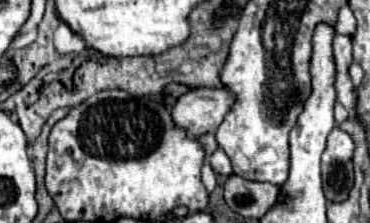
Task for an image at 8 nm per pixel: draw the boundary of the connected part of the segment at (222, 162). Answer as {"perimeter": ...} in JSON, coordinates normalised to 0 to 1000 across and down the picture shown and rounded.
{"perimeter":[[[589,668],[589,677],[573,686],[573,704],[568,704],[568,740],[573,740],[578,776],[589,776],[589,785],[605,785],[605,794],[627,785],[622,713],[616,713],[616,695],[611,695],[600,668]]]}

